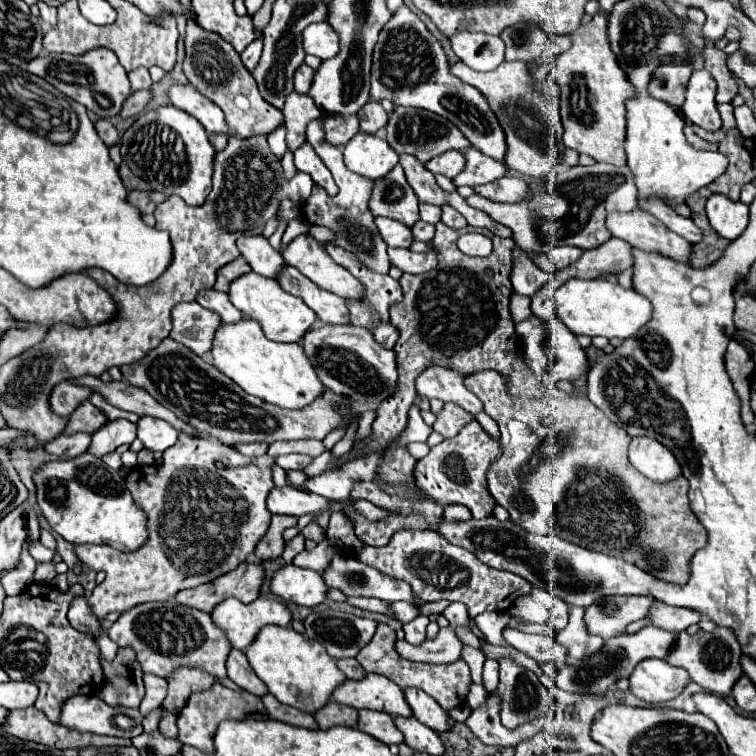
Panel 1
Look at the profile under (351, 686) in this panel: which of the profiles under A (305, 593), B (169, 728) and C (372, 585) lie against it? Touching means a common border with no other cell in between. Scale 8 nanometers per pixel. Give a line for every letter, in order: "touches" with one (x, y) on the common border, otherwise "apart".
A: apart
B: apart
C: apart

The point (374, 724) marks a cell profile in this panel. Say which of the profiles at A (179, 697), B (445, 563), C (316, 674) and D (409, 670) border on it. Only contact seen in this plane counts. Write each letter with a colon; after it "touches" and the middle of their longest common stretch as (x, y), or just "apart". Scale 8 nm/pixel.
A: apart
B: apart
C: apart
D: apart

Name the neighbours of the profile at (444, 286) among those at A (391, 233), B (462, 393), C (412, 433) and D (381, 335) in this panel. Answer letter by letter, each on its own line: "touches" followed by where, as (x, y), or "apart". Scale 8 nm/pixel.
A: apart
B: touches (436, 365)
C: touches (406, 422)
D: touches (398, 333)

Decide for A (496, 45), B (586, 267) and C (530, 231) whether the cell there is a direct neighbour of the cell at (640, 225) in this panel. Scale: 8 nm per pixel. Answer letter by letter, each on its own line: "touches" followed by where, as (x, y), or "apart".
A: apart
B: touches (623, 240)
C: touches (615, 211)

